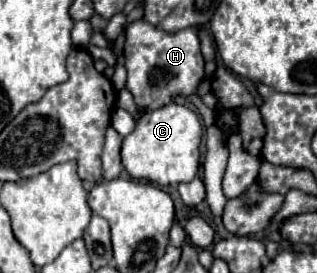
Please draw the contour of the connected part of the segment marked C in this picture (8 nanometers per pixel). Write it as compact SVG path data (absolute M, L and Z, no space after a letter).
M169 103L161 109L145 111L137 121L133 133L123 139L121 163L125 171L137 181L149 181L159 187L187 183L199 171L201 133L203 129L199 117L185 105Z

